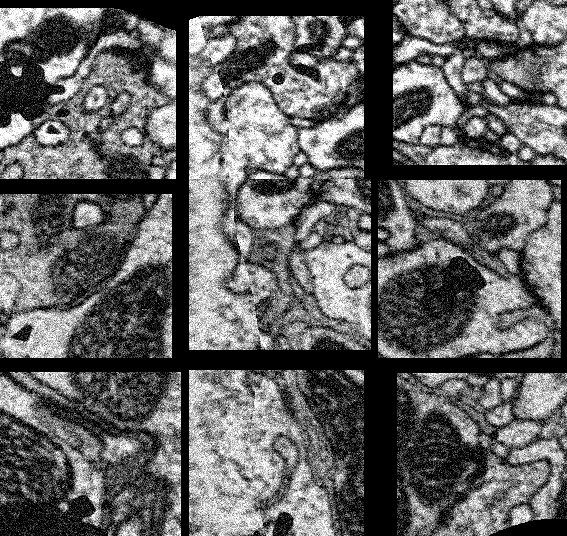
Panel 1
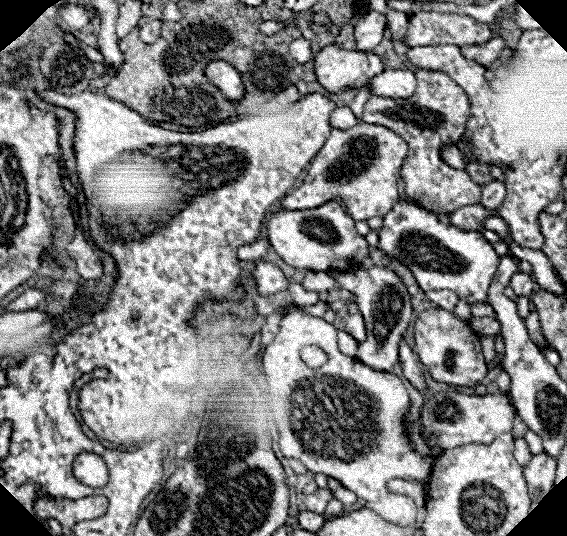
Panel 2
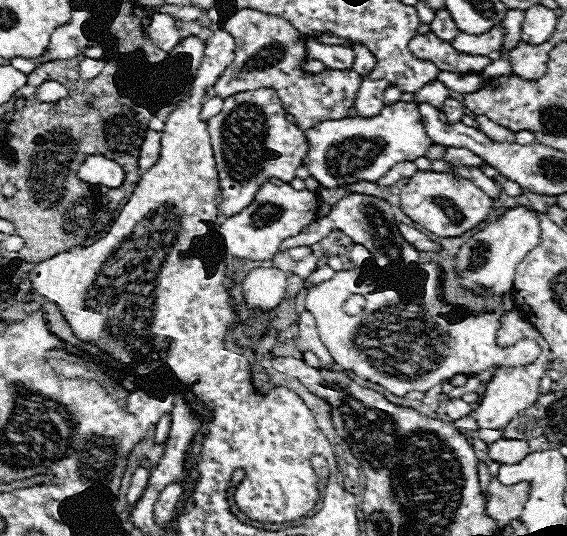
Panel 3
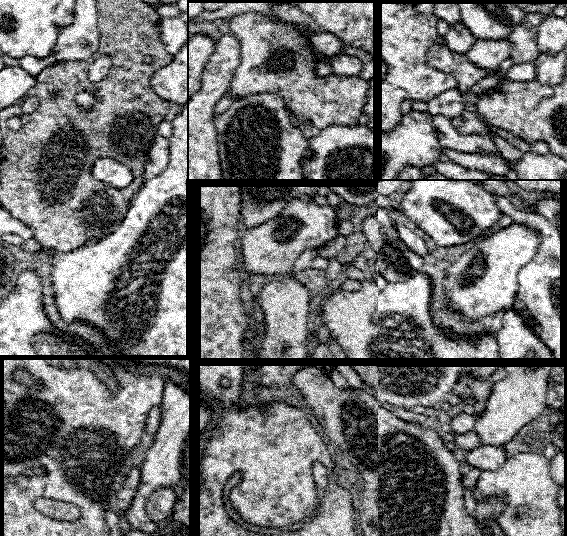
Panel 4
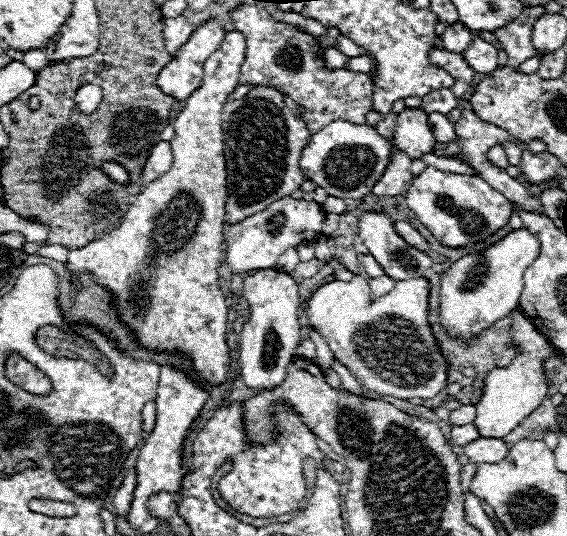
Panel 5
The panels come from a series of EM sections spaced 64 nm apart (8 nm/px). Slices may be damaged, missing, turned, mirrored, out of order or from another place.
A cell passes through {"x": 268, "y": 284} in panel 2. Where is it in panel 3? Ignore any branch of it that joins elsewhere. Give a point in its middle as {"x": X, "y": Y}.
{"x": 264, "y": 289}

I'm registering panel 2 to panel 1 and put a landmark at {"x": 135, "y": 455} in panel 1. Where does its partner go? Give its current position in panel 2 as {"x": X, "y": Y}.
{"x": 77, "y": 270}

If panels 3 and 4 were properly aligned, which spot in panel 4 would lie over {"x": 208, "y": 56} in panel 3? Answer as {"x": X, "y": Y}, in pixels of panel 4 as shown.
{"x": 215, "y": 62}

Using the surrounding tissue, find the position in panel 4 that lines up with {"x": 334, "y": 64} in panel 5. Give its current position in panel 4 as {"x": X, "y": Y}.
{"x": 329, "y": 66}

